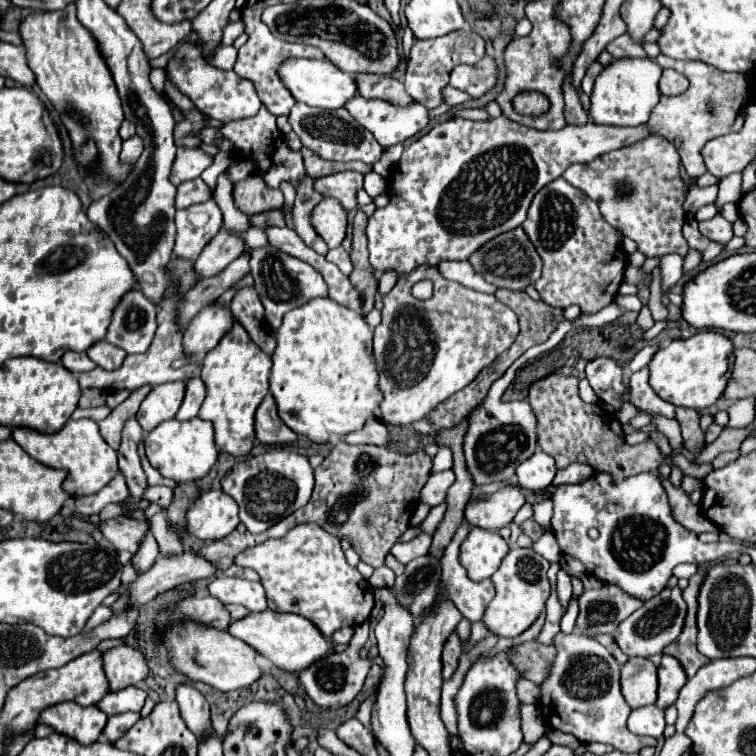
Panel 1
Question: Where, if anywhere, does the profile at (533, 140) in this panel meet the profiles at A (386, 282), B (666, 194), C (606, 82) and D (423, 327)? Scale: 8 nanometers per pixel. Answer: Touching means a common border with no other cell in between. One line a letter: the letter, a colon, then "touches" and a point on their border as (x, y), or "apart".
A: touches (389, 269)
B: touches (605, 153)
C: touches (616, 126)
D: touches (419, 265)

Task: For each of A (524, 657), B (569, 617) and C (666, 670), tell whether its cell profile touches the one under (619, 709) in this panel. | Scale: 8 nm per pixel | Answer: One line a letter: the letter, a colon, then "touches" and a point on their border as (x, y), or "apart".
A: touches (551, 665)
B: touches (566, 633)
C: apart

